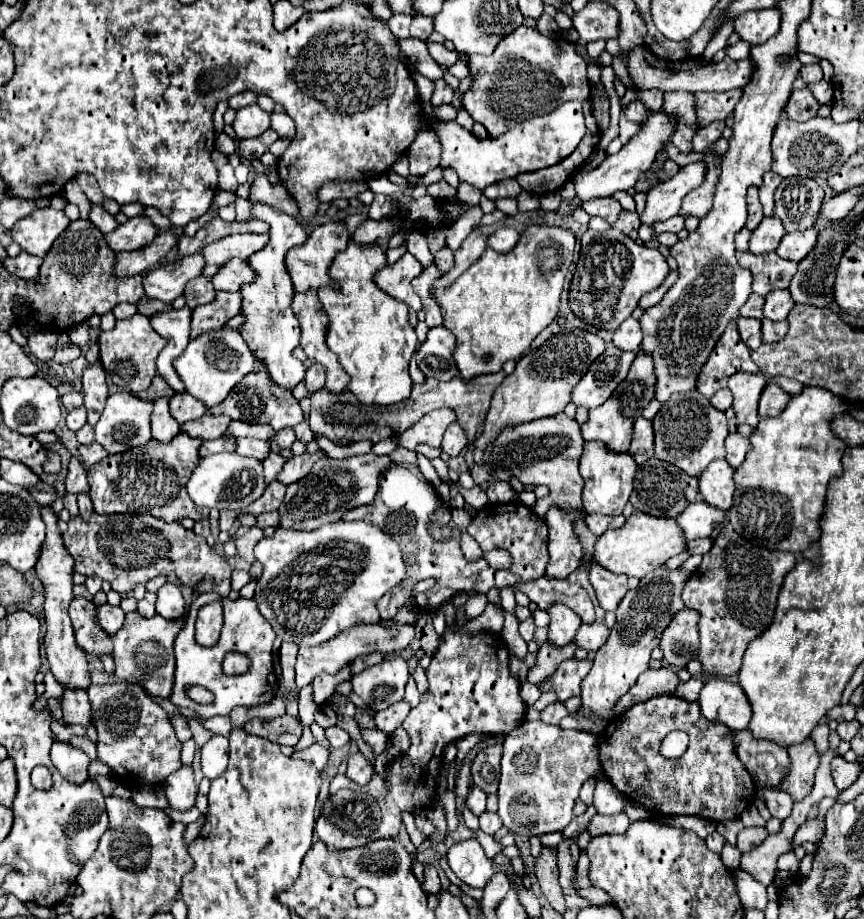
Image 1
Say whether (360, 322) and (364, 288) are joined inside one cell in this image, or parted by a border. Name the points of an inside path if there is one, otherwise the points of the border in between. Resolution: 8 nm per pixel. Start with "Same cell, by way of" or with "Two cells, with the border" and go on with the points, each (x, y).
Same cell, by way of (361, 304)

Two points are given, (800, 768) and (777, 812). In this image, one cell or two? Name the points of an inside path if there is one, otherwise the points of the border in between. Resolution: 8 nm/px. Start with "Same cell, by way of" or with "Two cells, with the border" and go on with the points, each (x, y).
Two cells, with the border (777, 787), (777, 789), (786, 792), (786, 794), (789, 794), (790, 798), (792, 798), (792, 800), (795, 803)

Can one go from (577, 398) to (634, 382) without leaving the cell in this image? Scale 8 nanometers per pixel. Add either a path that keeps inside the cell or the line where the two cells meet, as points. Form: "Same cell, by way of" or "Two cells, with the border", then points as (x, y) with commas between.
Two cells, with the border (589, 411), (601, 406), (604, 402), (608, 401), (608, 398), (611, 398), (620, 382), (623, 382), (624, 378), (628, 375), (636, 353)

